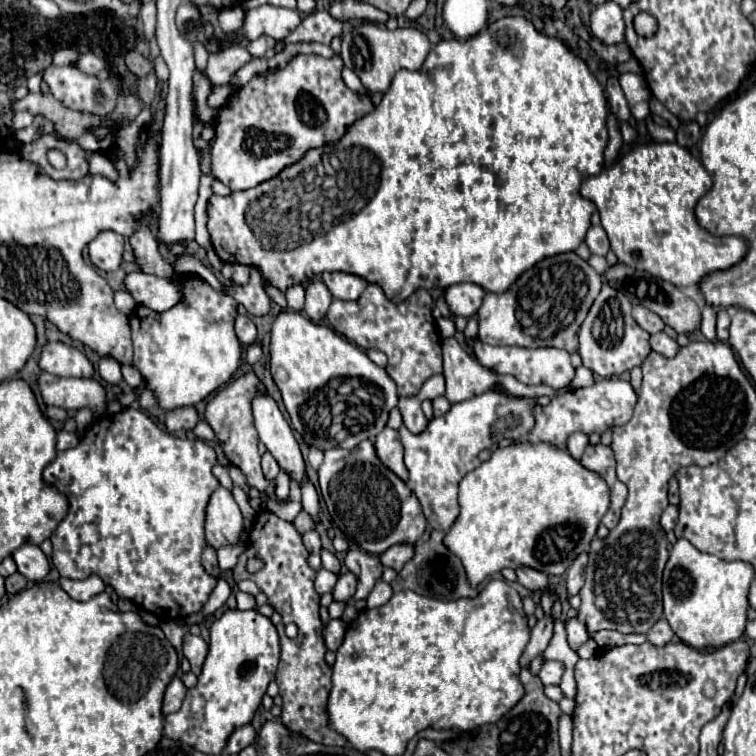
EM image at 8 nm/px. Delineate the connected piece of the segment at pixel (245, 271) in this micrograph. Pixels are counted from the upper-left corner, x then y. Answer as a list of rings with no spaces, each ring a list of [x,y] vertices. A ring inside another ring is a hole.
[[[225,264],[221,268],[221,276],[229,284],[235,284],[235,286],[245,286],[249,282],[249,272],[251,272],[251,268],[243,266],[243,264]]]

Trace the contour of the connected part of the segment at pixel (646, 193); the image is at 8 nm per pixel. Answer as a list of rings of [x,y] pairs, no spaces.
[[[651,142],[635,146],[611,168],[583,180],[579,192],[595,202],[619,262],[683,288],[695,286],[707,272],[737,264],[747,252],[745,240],[715,238],[697,224],[693,208],[709,188],[709,172],[687,148],[675,142]]]

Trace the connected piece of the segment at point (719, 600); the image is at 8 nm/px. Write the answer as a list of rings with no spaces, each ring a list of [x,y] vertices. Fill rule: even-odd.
[[[677,540],[663,574],[663,608],[675,636],[695,650],[719,648],[739,640],[747,624],[747,592],[755,572],[741,560],[725,562],[699,552],[689,540]]]

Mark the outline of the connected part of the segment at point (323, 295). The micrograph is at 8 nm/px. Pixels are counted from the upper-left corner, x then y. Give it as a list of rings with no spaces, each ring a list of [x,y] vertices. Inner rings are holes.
[[[311,280],[309,286],[305,288],[305,312],[307,316],[321,324],[327,318],[327,310],[333,302],[331,292],[327,290],[327,286],[321,280]]]

